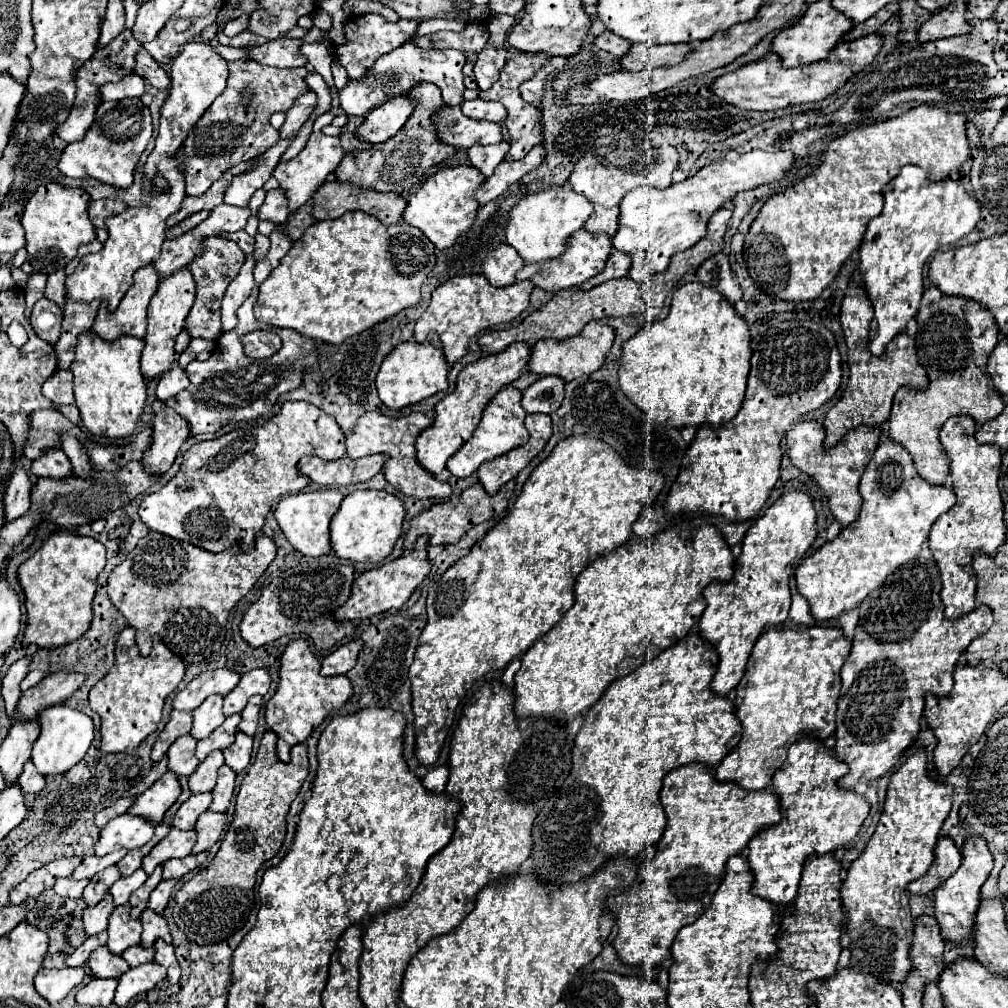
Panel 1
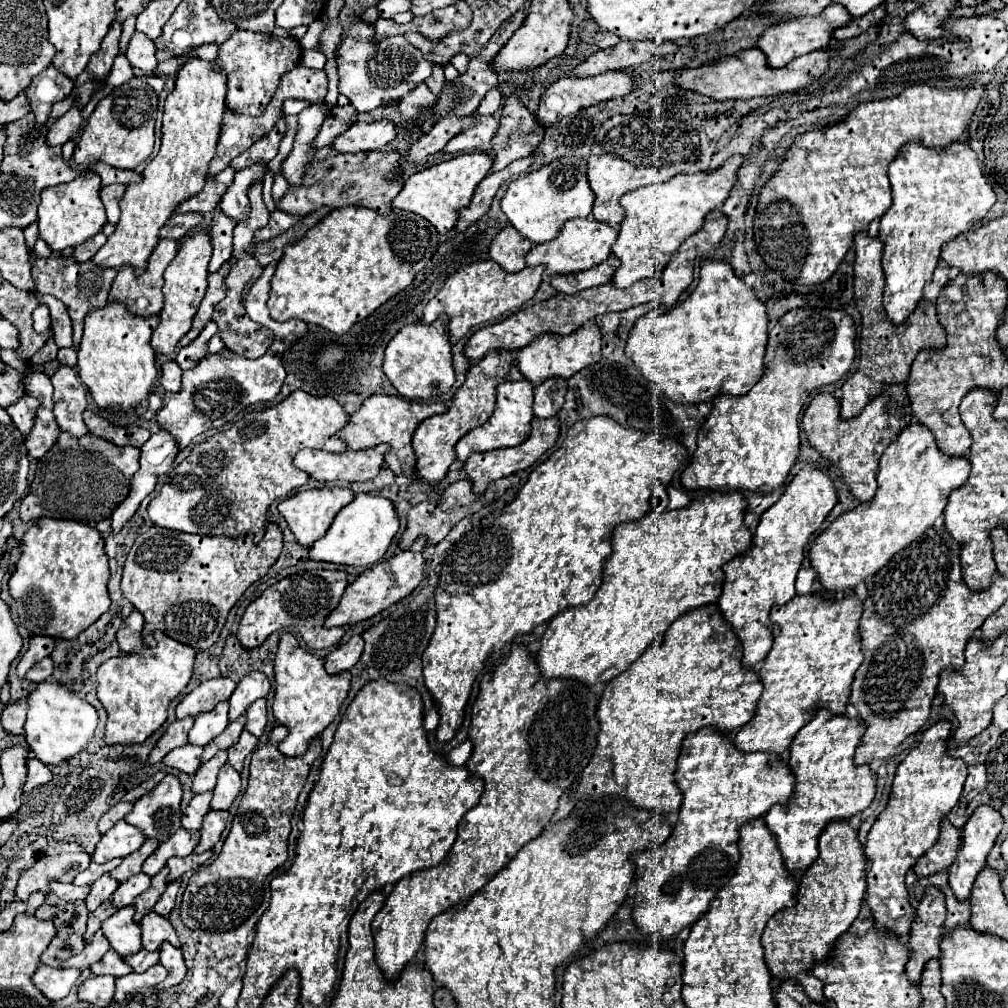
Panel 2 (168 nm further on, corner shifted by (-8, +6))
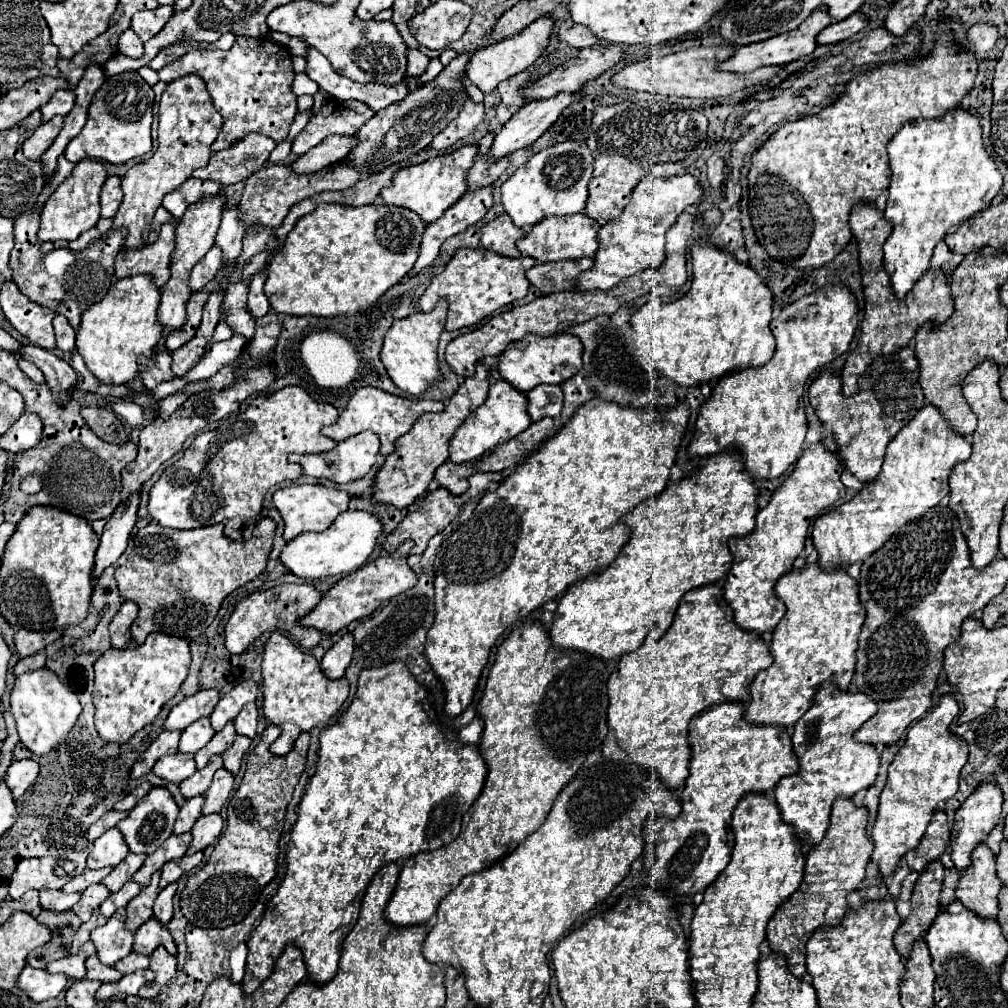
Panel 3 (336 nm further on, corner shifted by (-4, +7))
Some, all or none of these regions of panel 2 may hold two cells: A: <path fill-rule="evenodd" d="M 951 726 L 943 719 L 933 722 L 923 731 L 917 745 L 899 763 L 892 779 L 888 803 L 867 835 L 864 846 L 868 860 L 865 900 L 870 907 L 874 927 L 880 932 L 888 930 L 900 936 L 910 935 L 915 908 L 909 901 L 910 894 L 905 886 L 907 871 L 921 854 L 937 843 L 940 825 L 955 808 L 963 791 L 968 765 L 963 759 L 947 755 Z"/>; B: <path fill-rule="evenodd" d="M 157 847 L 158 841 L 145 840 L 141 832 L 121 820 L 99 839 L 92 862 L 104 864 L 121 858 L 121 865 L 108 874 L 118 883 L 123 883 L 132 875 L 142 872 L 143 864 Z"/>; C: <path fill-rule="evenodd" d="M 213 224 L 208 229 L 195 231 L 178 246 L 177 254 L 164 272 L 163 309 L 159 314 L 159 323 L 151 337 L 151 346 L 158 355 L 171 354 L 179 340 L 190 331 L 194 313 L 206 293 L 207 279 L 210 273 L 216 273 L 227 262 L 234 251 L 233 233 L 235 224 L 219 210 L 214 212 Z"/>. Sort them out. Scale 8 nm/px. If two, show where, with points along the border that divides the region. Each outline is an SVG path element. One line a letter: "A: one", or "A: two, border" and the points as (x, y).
A: one
B: two, border (146, 840), (139, 848), (121, 859)
C: two, border (208, 229), (207, 232), (212, 245), (208, 266), (210, 272)

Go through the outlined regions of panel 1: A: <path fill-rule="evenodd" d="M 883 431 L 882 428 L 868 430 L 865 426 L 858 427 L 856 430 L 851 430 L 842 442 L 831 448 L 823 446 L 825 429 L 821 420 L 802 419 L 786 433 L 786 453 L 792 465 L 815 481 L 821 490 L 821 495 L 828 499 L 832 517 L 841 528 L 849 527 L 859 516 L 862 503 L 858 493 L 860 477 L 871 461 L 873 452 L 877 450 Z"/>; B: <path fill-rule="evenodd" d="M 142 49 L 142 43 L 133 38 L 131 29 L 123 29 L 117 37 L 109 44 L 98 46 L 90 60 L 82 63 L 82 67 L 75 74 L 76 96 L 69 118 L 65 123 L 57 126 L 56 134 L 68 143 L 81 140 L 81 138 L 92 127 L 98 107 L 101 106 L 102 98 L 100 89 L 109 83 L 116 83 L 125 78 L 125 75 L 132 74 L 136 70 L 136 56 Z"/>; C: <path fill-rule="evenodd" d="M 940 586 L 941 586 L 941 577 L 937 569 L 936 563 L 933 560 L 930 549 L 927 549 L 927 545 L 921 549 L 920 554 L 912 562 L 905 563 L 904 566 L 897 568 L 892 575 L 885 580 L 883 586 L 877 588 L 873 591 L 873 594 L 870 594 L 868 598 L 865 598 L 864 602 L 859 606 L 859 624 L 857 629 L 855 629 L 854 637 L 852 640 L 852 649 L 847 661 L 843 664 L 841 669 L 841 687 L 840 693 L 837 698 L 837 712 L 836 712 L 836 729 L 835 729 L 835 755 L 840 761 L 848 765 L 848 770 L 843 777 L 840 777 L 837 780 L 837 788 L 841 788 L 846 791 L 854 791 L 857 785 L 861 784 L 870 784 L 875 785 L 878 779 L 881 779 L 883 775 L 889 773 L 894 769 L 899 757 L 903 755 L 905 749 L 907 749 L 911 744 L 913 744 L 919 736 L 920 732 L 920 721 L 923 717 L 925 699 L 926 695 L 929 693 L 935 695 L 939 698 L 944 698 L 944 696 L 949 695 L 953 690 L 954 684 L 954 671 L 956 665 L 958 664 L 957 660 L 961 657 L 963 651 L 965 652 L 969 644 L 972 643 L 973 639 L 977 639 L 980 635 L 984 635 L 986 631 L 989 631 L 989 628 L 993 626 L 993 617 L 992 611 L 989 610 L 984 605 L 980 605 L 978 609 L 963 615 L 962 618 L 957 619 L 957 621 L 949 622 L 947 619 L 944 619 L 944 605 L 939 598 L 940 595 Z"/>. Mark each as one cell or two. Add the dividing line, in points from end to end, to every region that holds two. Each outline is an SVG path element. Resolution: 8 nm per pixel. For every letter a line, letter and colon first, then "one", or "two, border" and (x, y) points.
A: one
B: one
C: one

